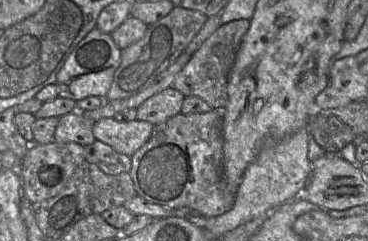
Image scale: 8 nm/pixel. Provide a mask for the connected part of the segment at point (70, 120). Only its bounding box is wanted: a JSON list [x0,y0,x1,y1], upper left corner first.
[54,111,96,147]

